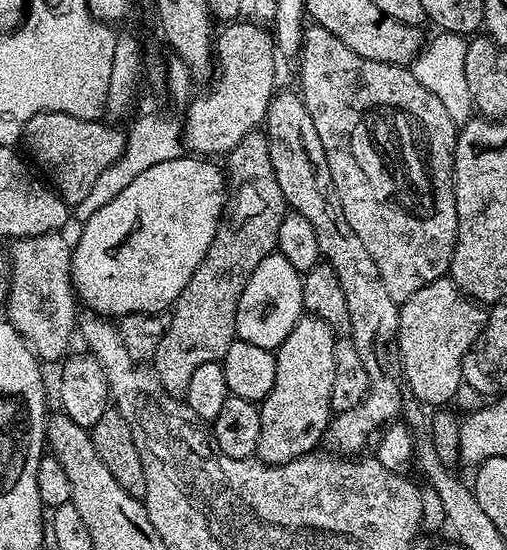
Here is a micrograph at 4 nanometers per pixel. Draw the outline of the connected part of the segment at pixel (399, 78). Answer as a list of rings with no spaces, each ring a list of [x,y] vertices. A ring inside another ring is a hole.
[[[315,25],[309,26],[304,33],[304,40],[300,46],[298,64],[300,63],[300,87],[298,94],[304,100],[306,109],[310,109],[310,117],[314,120],[314,129],[318,129],[318,137],[322,140],[322,149],[326,153],[326,165],[330,165],[330,177],[334,181],[334,189],[338,193],[338,201],[342,201],[342,213],[346,221],[350,221],[350,229],[358,233],[362,245],[374,257],[374,265],[378,265],[378,273],[382,273],[382,285],[386,285],[390,297],[397,305],[414,297],[418,289],[430,285],[430,281],[438,281],[449,274],[452,258],[454,257],[454,245],[456,244],[456,230],[458,229],[458,213],[456,212],[456,198],[454,197],[454,149],[458,124],[450,121],[450,113],[418,77],[407,66],[399,63],[379,63],[370,61],[366,57],[358,57],[354,49],[346,49],[334,33]]]

